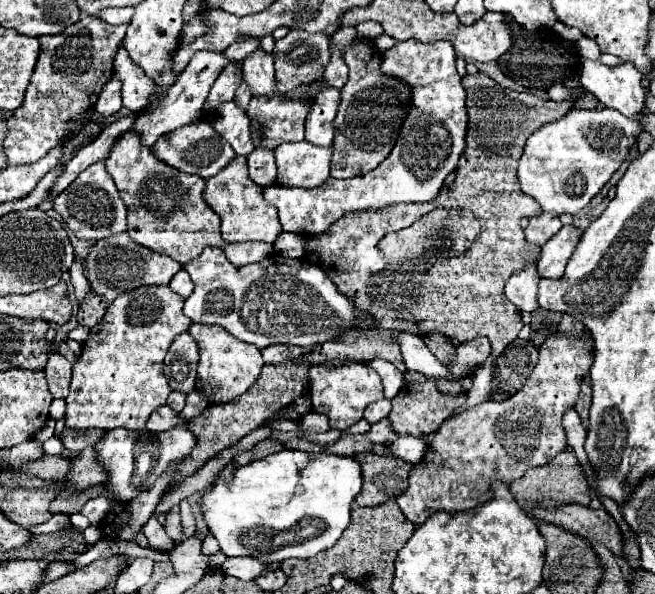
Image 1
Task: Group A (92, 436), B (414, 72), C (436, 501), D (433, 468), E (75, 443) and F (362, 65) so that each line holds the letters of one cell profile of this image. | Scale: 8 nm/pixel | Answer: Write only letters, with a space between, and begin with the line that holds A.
A E
B
C D
F

